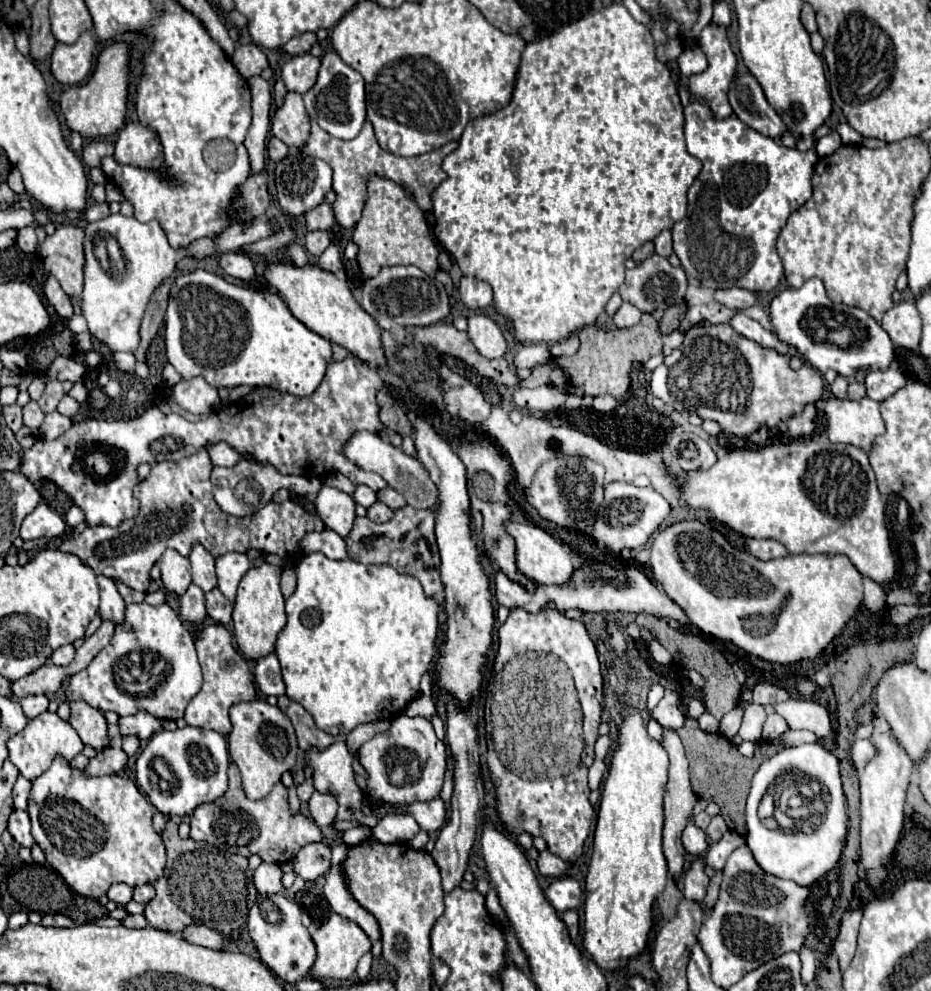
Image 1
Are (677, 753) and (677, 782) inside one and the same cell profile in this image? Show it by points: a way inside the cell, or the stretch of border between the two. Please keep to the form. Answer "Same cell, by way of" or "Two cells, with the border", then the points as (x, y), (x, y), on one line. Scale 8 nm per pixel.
Same cell, by way of (678, 768)

